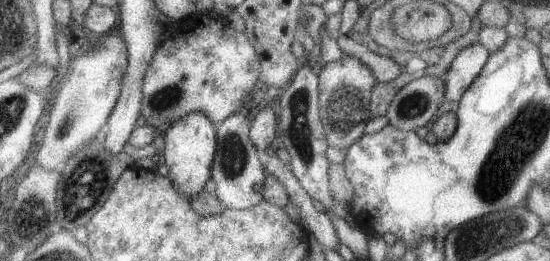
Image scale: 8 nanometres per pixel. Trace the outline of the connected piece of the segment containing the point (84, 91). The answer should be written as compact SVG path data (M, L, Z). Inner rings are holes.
M118 28L98 36L96 41L97 44L89 52L77 54L70 59L68 70L60 80L63 84L48 103L37 137L38 151L34 160L34 164L41 166L43 170L61 168L73 152L93 140L99 129L105 127L117 102L121 78L127 68L125 41Z

